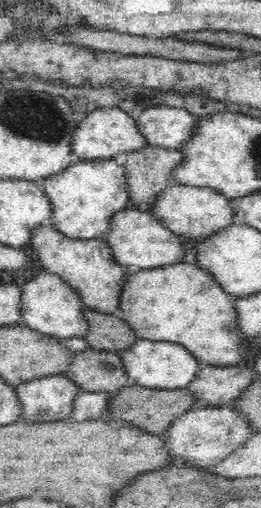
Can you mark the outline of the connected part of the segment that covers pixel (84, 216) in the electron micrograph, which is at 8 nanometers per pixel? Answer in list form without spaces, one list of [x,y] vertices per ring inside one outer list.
[[[113,159],[78,161],[40,181],[48,197],[52,214],[49,221],[65,237],[81,240],[96,239],[108,230],[109,219],[127,209],[128,189],[125,188],[124,166]]]

